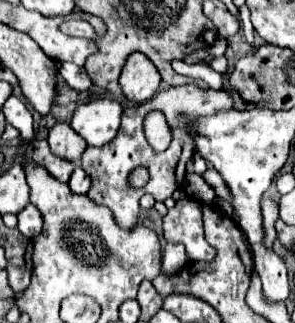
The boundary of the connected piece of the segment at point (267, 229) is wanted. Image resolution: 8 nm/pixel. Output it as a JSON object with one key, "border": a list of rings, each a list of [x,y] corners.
{"border":[[[263,198],[261,206],[263,206],[263,232],[265,232],[263,242],[267,242],[267,246],[273,246],[273,242],[277,238],[273,224],[279,218],[279,204],[271,198]]]}

